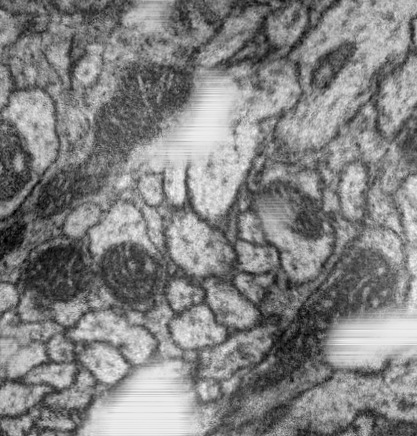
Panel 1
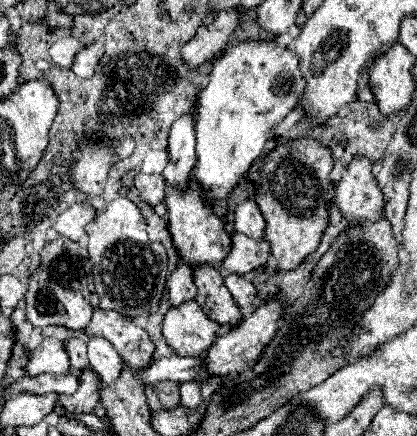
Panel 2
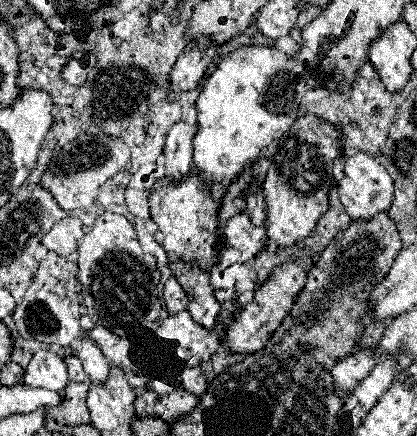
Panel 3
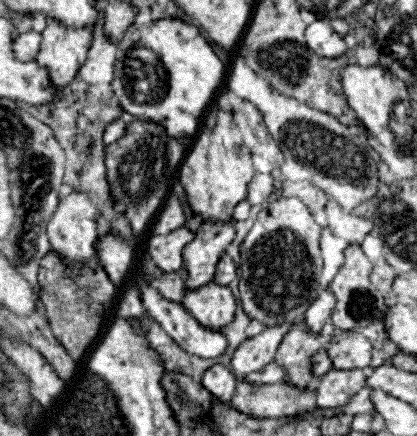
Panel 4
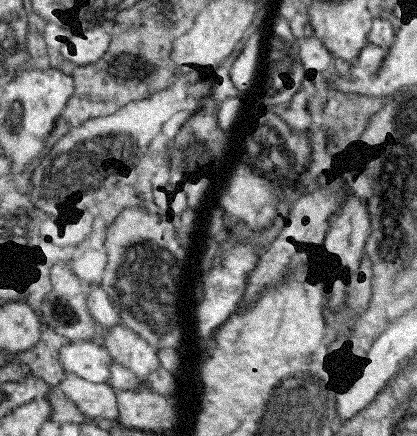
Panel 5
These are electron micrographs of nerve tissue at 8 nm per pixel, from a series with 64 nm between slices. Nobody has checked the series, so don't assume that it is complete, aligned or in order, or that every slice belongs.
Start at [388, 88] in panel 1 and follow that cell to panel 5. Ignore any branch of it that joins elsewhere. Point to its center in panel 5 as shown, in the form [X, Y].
[342, 25]

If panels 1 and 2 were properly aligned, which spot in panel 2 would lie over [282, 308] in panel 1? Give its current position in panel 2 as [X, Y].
[273, 307]

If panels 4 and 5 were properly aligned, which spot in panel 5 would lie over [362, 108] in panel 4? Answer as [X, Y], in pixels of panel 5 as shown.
[51, 115]

